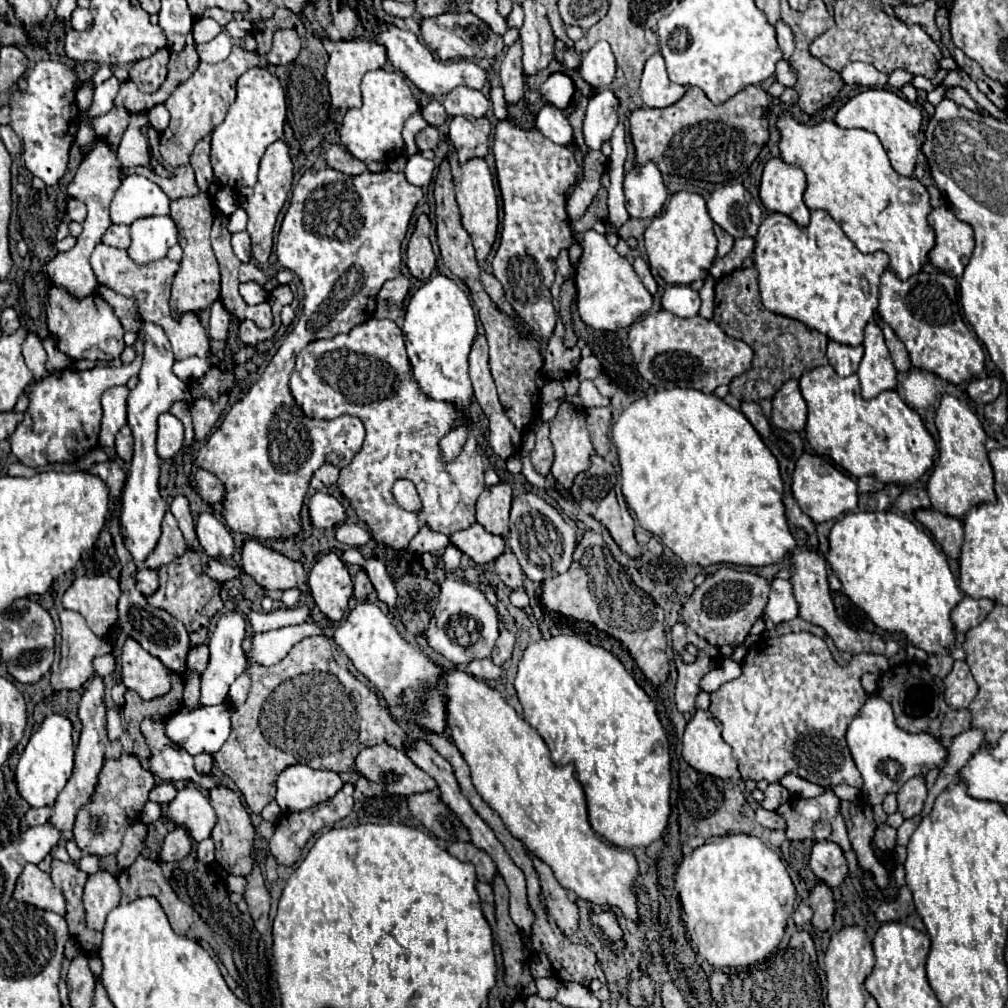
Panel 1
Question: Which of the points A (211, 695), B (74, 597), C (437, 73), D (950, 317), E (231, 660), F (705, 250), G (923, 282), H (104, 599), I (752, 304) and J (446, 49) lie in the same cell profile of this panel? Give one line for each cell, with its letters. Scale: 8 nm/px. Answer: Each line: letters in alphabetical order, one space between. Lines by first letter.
A E
B H
C
D G
F
I
J

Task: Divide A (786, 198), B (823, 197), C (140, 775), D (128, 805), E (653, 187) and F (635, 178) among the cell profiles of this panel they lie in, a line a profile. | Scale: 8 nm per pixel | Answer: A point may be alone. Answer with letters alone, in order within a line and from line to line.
A
B
C D
E F

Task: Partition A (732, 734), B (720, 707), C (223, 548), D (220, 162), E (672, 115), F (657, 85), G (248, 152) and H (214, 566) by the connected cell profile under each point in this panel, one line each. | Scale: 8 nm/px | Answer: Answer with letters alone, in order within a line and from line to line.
A B
C
D G
E
F
H

